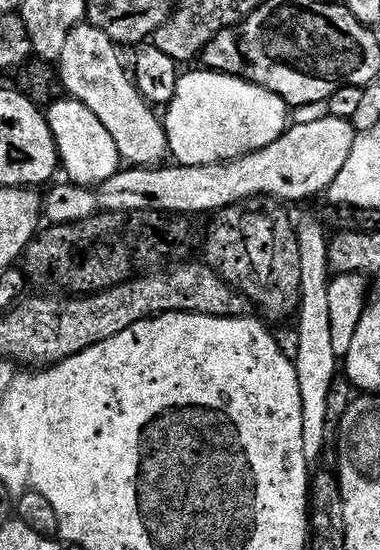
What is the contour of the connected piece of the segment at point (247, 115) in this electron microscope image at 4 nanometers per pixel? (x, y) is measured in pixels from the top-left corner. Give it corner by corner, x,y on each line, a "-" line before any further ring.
185,70
181,74
174,97
166,104
165,111
168,112
162,115
168,153
179,166
205,167
228,163
249,155
251,151
261,151
288,130
290,108
282,97
236,75
199,70

